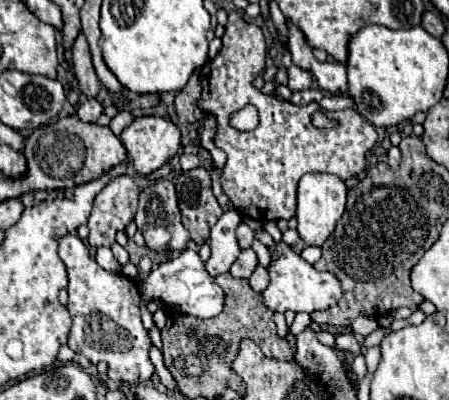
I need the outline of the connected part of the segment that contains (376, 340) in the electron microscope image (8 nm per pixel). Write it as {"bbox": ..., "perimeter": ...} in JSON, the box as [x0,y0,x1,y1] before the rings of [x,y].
{"bbox":[364,326,390,346],"perimeter":[[[378,326],[372,334],[368,334],[368,336],[364,338],[364,346],[378,346],[378,344],[384,340],[386,334],[390,334],[390,328],[386,328],[386,326]]]}

